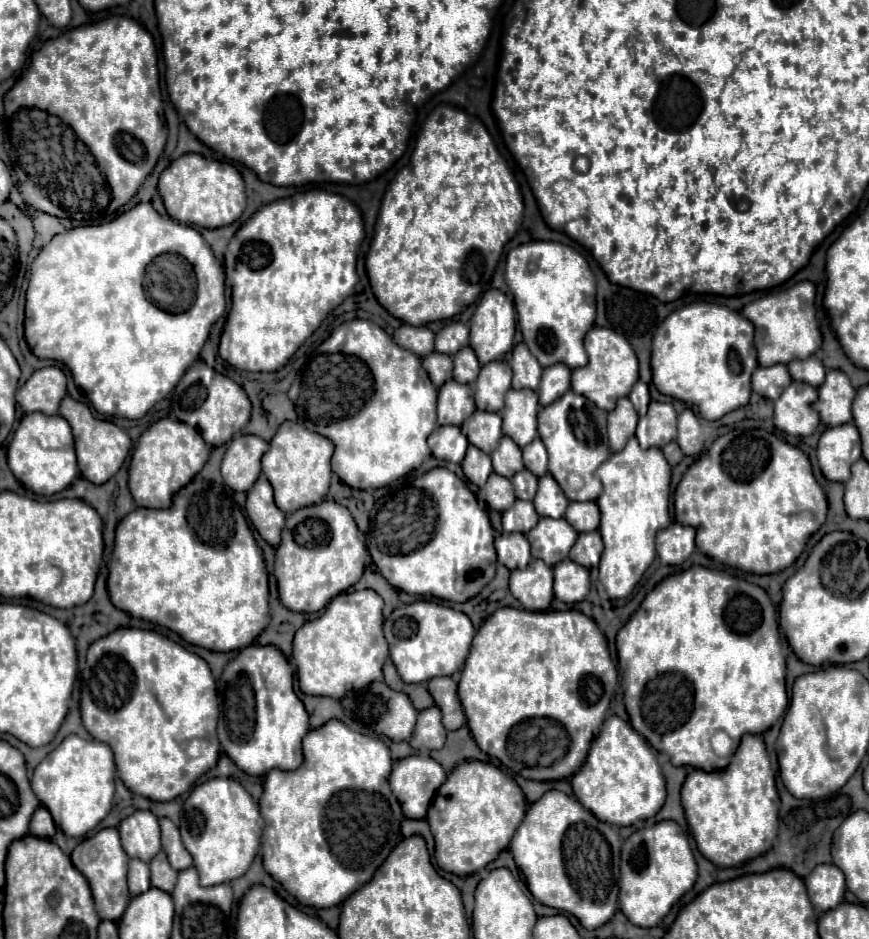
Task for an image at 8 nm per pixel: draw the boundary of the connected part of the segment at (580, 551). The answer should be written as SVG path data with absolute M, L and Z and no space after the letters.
M598 531L580 533L578 541L574 543L574 549L570 549L570 559L578 561L582 567L598 567L602 555L602 537Z

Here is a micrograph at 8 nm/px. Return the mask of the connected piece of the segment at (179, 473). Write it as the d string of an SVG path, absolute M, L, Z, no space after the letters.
M164 417L156 421L140 435L138 445L130 459L128 487L134 501L140 507L168 509L174 493L178 493L178 489L190 483L192 477L204 467L210 451L212 447L202 441L200 433L194 427L172 417Z

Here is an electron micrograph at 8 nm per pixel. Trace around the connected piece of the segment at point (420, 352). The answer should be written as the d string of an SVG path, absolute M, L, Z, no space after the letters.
M404 323L394 331L392 337L400 347L416 353L418 357L426 357L434 351L434 333L428 327L414 327Z

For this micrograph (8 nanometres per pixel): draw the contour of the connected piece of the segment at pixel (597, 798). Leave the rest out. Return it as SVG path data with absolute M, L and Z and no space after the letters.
M608 715L582 769L576 769L570 781L576 799L588 811L592 811L600 821L618 827L654 817L666 799L664 775L660 771L656 751L650 749L648 741L618 715Z

